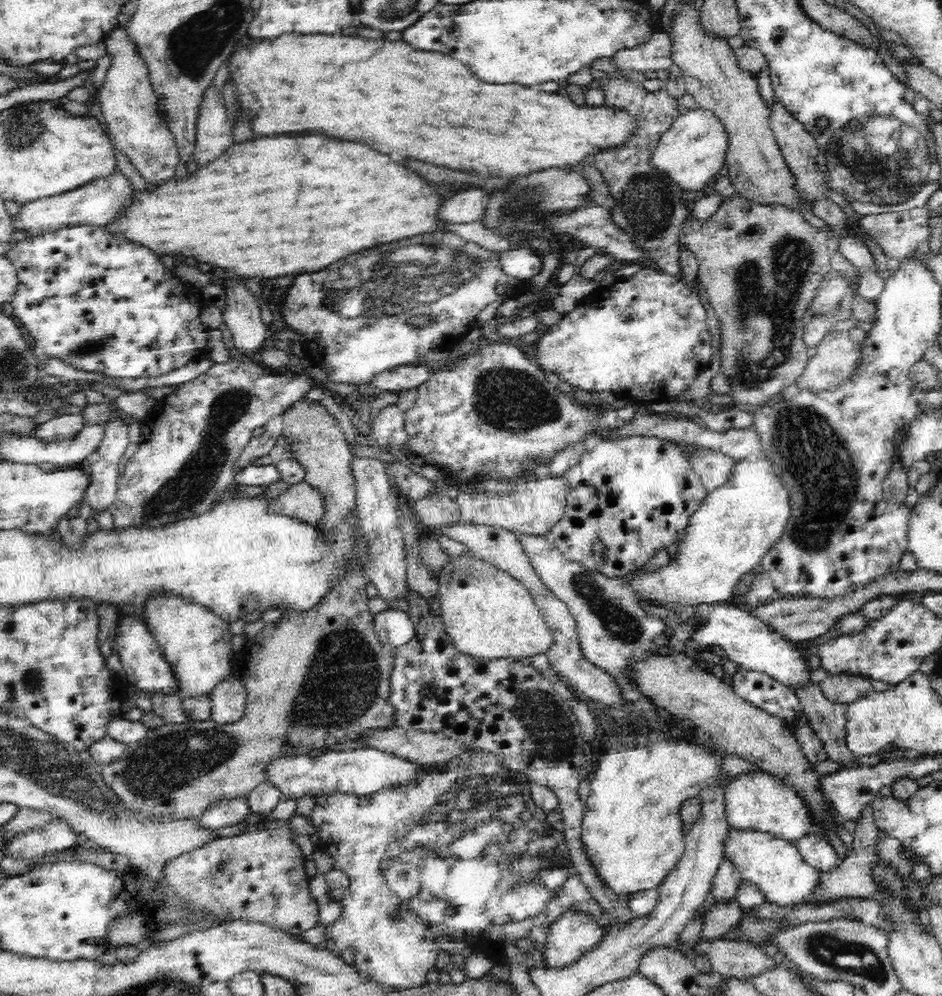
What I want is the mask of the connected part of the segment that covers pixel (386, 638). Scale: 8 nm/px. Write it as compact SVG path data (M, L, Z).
M390 607L374 616L374 631L382 645L396 648L410 642L415 635L408 613Z

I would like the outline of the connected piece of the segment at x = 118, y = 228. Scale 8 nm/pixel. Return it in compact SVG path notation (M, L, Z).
M308 134L308 136L266 136L266 138L253 138L246 142L232 143L222 154L211 161L206 161L204 166L196 169L194 174L186 174L182 180L174 180L174 177L166 182L156 185L156 188L136 192L132 204L126 206L126 210L118 214L114 221L107 224L107 232L127 238L134 245L146 246L156 254L164 256L192 256L198 262L206 262L210 266L240 274L244 278L278 278L286 274L304 274L304 272L318 272L330 262L336 262L338 258L344 258L346 254L354 254L358 250L366 250L370 246L382 244L382 242L396 242L402 238L410 238L414 234L426 234L432 232L438 226L436 212L442 202L430 194L430 186L412 170L402 170L400 164L388 162L384 154L376 154L368 146L358 146L352 142L340 142L322 134Z

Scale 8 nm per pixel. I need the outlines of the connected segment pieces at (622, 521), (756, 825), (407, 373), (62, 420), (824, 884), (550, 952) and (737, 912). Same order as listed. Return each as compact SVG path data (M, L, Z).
M630 436L615 440L604 439L592 443L582 453L580 460L574 466L568 468L561 478L565 480L567 485L565 507L562 510L562 516L550 527L548 535L566 560L578 562L582 566L586 566L587 569L599 572L610 579L614 579L614 576L624 576L623 574L626 571L638 569L648 564L650 558L658 549L667 549L670 544L681 539L691 514L698 510L699 506L702 506L702 501L709 493L706 487L702 486L698 474L694 472L686 452L682 452L675 443L646 436Z
M766 771L737 774L725 787L725 806L727 822L736 830L767 832L792 843L811 833L812 818L806 802Z
M421 364L419 366L407 365L398 366L376 374L369 384L382 390L382 392L398 393L401 390L410 390L411 388L418 388L424 382L430 379L429 369Z
M63 412L38 425L34 430L34 435L42 442L72 439L85 425L84 417L80 415L80 412Z
M869 802L867 808L864 808L861 820L856 822L857 826L853 833L854 843L842 859L840 864L833 866L828 873L822 874L822 879L815 886L813 893L809 896L811 904L826 904L838 898L872 898L874 901L880 900L882 896L881 882L874 878L874 864L876 864L878 851L878 829L875 826L874 817L872 816L874 808Z
M569 910L546 934L545 967L557 969L573 963L582 954L597 947L601 938L608 933L590 915Z
M736 900L718 902L709 906L704 920L702 938L706 941L715 941L724 938L729 930L734 930L743 917L743 908Z

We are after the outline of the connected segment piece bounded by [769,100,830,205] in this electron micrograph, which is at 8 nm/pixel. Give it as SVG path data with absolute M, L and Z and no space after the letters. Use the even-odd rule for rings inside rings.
M781 100L775 101L769 109L771 110L769 118L771 129L782 151L784 162L792 171L794 177L796 177L796 186L800 197L804 198L804 201L811 205L818 197L828 197L830 188L827 186L827 182L815 160L819 153L815 138L806 132L804 125L794 115L790 114L790 111L786 109L785 104Z

